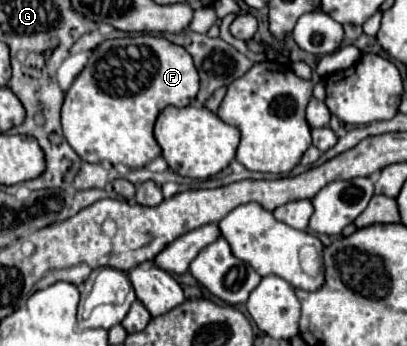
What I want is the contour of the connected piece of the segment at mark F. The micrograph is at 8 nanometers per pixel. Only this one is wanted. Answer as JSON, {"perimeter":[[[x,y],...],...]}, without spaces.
{"perimeter":[[[138,35],[138,37],[124,37],[124,39],[110,39],[110,41],[104,41],[98,45],[98,49],[94,49],[92,57],[88,59],[86,67],[82,69],[82,73],[74,79],[72,87],[66,91],[66,99],[64,99],[64,105],[62,105],[62,129],[64,129],[64,137],[66,141],[70,143],[70,147],[78,153],[78,157],[86,163],[102,163],[102,161],[110,161],[112,165],[126,165],[130,169],[140,169],[144,165],[148,165],[152,159],[160,157],[162,155],[162,149],[160,145],[156,143],[154,139],[154,121],[156,117],[160,115],[162,109],[166,109],[168,105],[174,105],[174,107],[186,107],[190,105],[194,99],[196,99],[196,93],[198,93],[198,71],[194,71],[194,63],[188,55],[188,51],[184,47],[178,47],[178,45],[172,45],[168,43],[164,37],[154,37],[154,35]]]}

